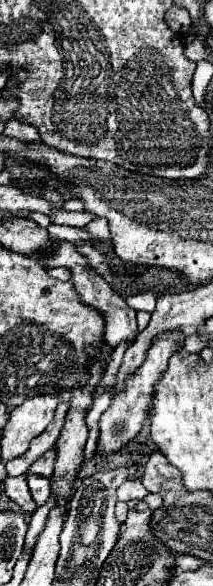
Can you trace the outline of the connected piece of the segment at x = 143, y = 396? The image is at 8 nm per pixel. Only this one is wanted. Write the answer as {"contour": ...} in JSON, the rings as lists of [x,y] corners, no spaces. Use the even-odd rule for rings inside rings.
{"contour":[[[167,332],[159,338],[155,338],[151,350],[147,352],[145,362],[133,374],[127,376],[127,380],[123,382],[123,390],[115,392],[115,396],[111,400],[111,406],[99,418],[99,440],[97,440],[99,448],[97,450],[103,456],[109,456],[109,454],[121,450],[129,440],[133,440],[141,432],[143,422],[145,422],[145,418],[149,416],[149,410],[151,410],[155,384],[159,382],[159,376],[165,372],[167,362],[171,358],[171,354],[175,352],[175,346],[177,346],[179,338],[181,338],[179,332]]]}

